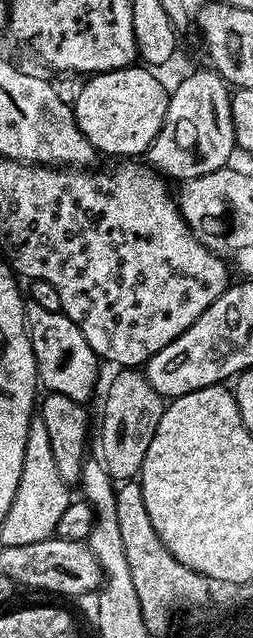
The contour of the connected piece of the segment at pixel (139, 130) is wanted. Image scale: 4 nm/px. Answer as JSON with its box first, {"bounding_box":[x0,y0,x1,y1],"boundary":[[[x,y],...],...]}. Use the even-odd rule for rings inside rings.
{"bounding_box":[73,66,169,158],"boundary":[[[132,66],[129,68],[118,68],[112,72],[96,72],[83,84],[83,89],[73,99],[75,110],[75,121],[85,134],[85,138],[96,153],[111,158],[139,158],[148,151],[158,132],[165,122],[167,101],[169,95],[168,85],[165,86],[154,76],[152,69],[147,66]]]}

